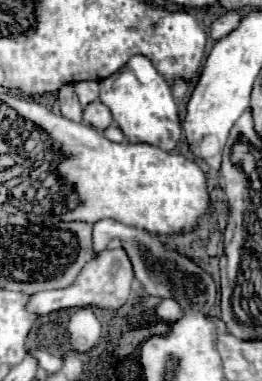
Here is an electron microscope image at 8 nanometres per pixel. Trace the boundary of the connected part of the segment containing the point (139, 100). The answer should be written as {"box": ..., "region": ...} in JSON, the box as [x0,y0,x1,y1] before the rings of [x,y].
{"box":[100,57,182,151],"region":[[[132,57],[128,67],[122,67],[118,73],[104,79],[100,83],[100,101],[112,111],[116,125],[130,143],[148,143],[164,151],[172,151],[178,145],[182,131],[172,89],[146,57]]]}

